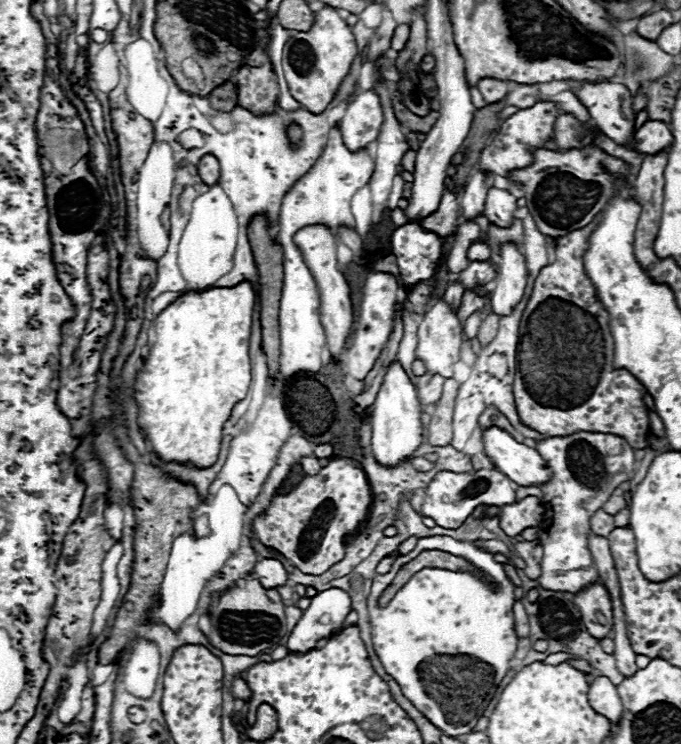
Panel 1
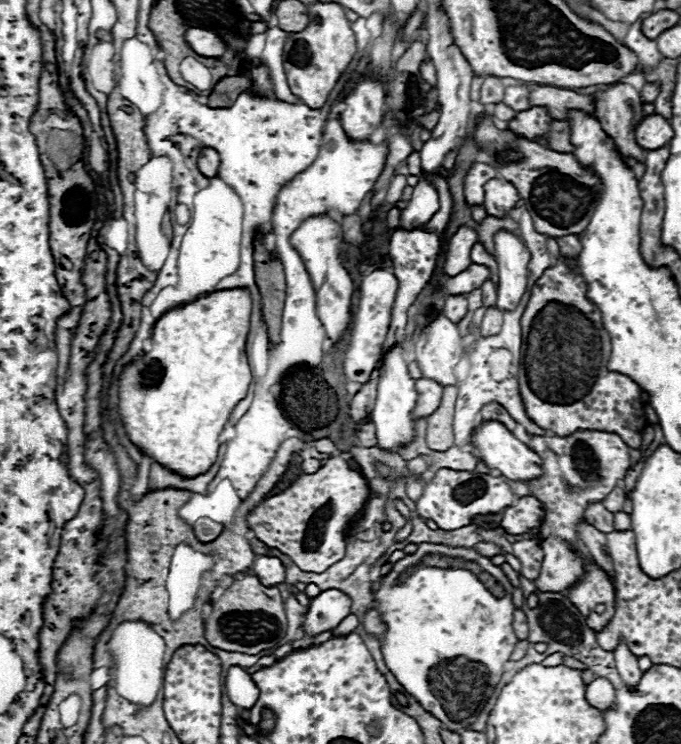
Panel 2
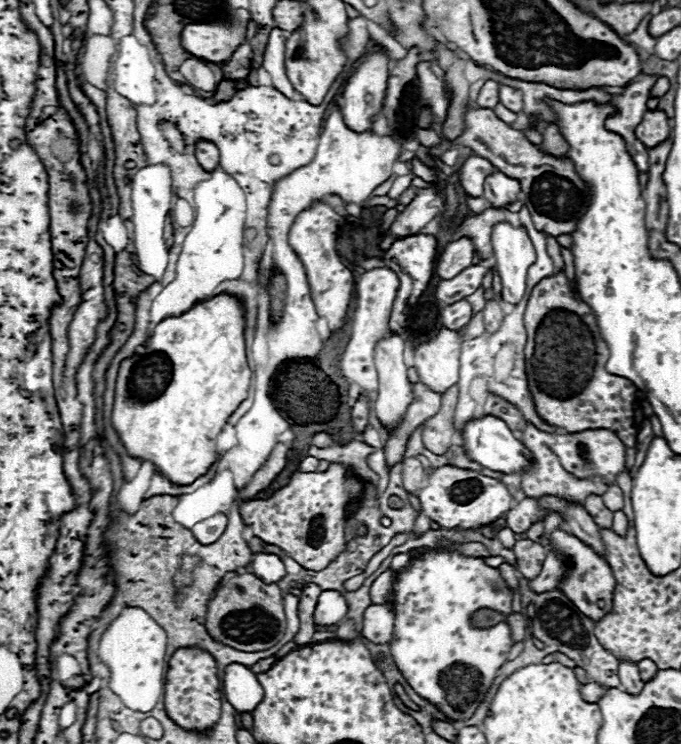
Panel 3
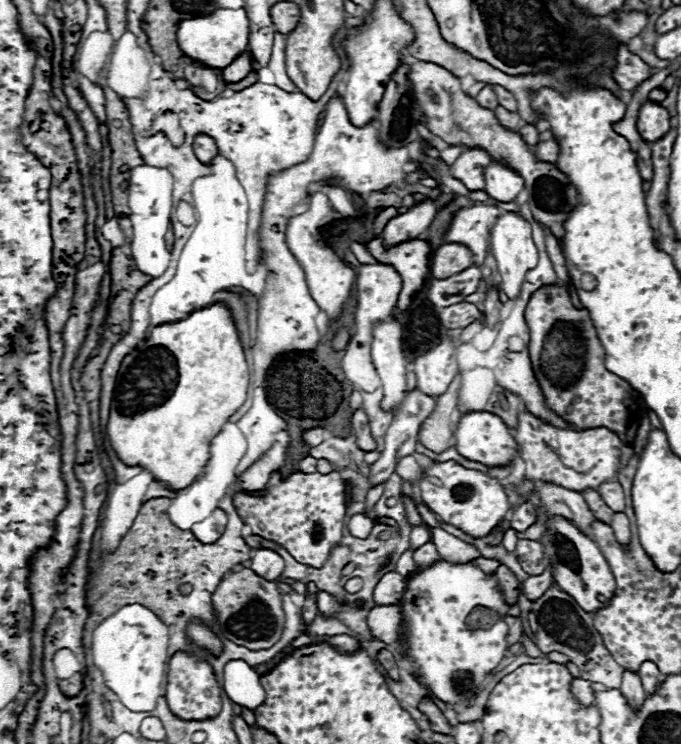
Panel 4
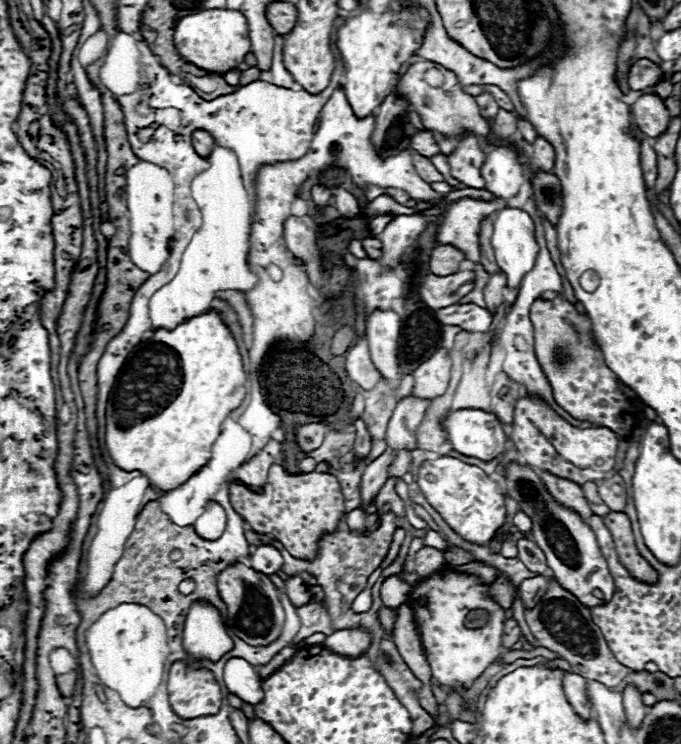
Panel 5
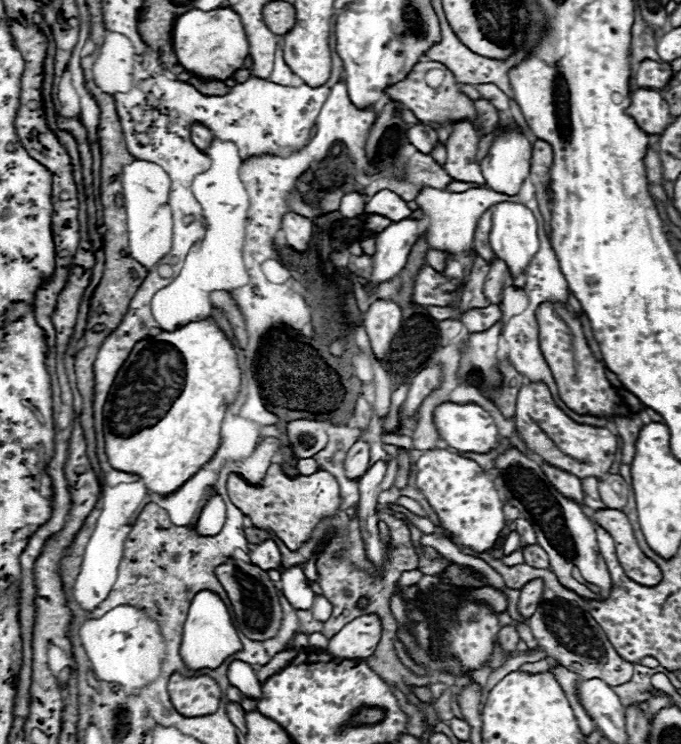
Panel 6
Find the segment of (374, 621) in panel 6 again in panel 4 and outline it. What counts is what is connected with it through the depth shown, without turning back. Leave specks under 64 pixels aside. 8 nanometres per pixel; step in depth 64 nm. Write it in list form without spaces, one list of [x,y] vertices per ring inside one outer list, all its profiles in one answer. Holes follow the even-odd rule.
[[[336,634],[336,636],[330,636],[326,642],[330,646],[334,646],[334,648],[342,650],[342,652],[356,652],[356,650],[360,650],[360,642],[354,636],[350,636],[350,634]]]

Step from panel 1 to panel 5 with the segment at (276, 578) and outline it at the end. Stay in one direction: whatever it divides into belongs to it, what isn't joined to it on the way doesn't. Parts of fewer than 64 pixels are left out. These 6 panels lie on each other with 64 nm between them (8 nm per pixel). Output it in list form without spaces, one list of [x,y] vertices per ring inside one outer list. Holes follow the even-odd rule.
[[[258,546],[254,554],[250,554],[250,566],[254,566],[254,570],[270,576],[280,572],[282,568],[282,556],[274,546]]]

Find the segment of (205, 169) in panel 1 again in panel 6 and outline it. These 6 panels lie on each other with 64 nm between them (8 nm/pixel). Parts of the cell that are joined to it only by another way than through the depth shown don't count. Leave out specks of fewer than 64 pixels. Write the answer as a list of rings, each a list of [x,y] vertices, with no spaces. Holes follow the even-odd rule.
[[[196,122],[194,126],[192,126],[192,132],[190,132],[190,136],[192,136],[192,142],[194,142],[194,146],[196,148],[200,148],[200,150],[206,150],[208,148],[208,144],[212,142],[212,132],[204,126],[204,124],[200,124],[200,122]]]

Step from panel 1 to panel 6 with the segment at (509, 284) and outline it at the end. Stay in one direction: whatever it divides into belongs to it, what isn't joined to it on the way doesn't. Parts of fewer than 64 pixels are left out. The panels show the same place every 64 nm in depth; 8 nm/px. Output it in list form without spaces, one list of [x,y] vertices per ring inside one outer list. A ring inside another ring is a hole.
[[[500,202],[492,206],[492,232],[490,232],[490,246],[498,258],[502,258],[510,272],[518,276],[526,270],[532,262],[532,256],[538,252],[538,222],[534,214],[518,202]]]

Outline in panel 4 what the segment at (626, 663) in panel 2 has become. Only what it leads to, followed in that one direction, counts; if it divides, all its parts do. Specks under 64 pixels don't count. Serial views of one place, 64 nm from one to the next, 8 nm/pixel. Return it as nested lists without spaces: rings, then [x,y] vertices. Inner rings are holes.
[[[626,670],[626,672],[624,672],[624,678],[622,678],[620,690],[622,690],[622,694],[626,694],[626,700],[630,702],[630,708],[632,708],[632,710],[642,708],[642,702],[644,702],[644,688],[642,688],[642,682],[640,682],[638,672]]]

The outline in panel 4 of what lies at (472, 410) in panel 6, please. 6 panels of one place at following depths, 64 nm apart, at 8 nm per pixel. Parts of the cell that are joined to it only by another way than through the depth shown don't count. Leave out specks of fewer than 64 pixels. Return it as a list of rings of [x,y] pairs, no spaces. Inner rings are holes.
[[[468,412],[462,414],[458,424],[456,424],[456,432],[454,432],[454,448],[468,460],[486,464],[486,466],[506,466],[514,456],[516,456],[516,442],[508,430],[508,426],[490,412]]]

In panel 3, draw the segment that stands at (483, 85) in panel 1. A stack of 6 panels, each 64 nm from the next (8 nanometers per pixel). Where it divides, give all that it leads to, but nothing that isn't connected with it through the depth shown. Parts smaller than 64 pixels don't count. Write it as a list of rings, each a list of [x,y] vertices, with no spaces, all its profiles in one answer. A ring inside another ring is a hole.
[[[486,82],[478,94],[476,104],[480,108],[494,108],[498,104],[498,88],[500,88],[498,82]]]

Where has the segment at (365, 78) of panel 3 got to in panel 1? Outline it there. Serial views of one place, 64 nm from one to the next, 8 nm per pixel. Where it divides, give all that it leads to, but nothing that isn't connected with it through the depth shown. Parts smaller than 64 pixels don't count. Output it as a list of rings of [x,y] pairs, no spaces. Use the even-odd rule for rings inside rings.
[[[374,90],[358,92],[340,120],[340,134],[350,150],[360,150],[378,138],[382,126],[380,96]]]

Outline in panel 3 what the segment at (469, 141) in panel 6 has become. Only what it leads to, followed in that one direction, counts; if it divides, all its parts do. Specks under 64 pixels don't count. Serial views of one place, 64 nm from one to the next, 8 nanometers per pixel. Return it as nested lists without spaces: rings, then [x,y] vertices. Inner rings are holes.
[[[468,156],[460,170],[458,170],[458,178],[460,178],[460,184],[462,188],[466,190],[466,194],[478,198],[482,196],[484,192],[484,180],[488,174],[492,174],[496,168],[492,166],[492,162],[488,162],[486,158],[480,158],[480,156]]]

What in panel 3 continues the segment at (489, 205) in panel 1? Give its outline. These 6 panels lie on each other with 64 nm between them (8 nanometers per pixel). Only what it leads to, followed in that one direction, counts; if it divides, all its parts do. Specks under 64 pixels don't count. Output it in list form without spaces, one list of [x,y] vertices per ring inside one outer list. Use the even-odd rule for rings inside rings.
[[[496,170],[490,176],[486,176],[484,198],[488,198],[494,208],[500,208],[500,206],[516,202],[518,194],[520,194],[520,182],[518,180],[502,174],[500,170]]]

